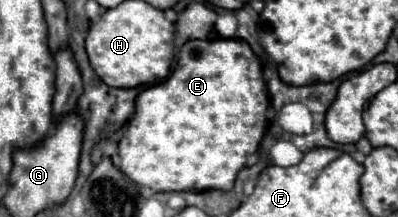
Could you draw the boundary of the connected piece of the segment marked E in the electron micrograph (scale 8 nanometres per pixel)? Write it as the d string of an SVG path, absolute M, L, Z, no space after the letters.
M203 39L203 41L191 41L191 43L185 43L179 51L179 57L177 59L177 65L173 69L173 73L157 83L157 85L151 85L147 89L143 89L137 99L135 99L135 115L133 119L127 123L127 131L123 135L123 139L119 141L119 157L121 157L121 171L137 185L143 185L143 187L149 187L157 193L169 193L169 191L205 191L205 189L221 189L221 191L229 191L237 179L237 173L245 167L247 163L247 157L257 153L259 149L259 141L265 133L265 125L267 125L267 107L269 107L269 97L267 97L267 85L265 85L265 79L263 79L263 73L261 73L261 65L255 57L255 53L251 51L251 47L247 43L243 43L241 39Z

